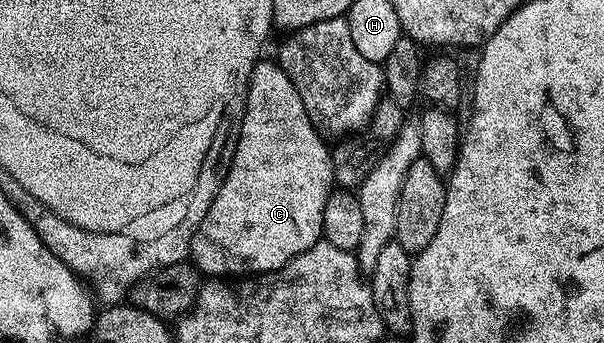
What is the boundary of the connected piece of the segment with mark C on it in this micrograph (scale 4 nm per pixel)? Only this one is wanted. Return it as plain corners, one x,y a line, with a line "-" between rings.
260,59
256,64
251,81
247,87
245,103
242,105
243,121
239,123
239,137
237,138
237,150
233,154
233,162
229,166
227,176
219,185
219,193
213,198
205,218
199,223
195,230
195,236
191,239
190,259
193,261
200,273
211,278
243,278
248,274
262,274
265,272
276,272
281,266
285,266
297,254
309,250
322,237
323,215
325,214
325,202
333,190
335,175
331,165
331,148
328,141
320,135
313,122
309,120
305,105
301,102
301,95
293,86
293,82
285,74
285,70
279,67
274,59

